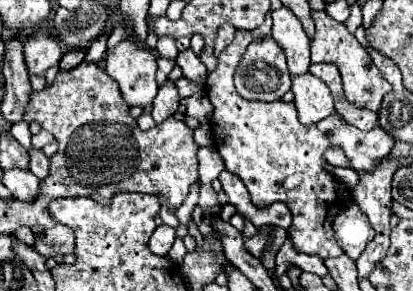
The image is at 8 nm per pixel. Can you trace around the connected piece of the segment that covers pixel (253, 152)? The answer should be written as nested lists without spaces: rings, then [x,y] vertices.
[[[237,30],[233,42],[219,54],[219,66],[207,74],[205,92],[215,108],[211,116],[213,140],[225,160],[225,168],[243,180],[257,208],[267,208],[273,202],[287,204],[293,214],[289,238],[299,252],[317,254],[321,258],[339,256],[343,250],[333,238],[331,224],[341,212],[341,204],[335,192],[335,178],[323,170],[325,162],[321,154],[329,146],[339,146],[357,172],[373,170],[379,160],[391,152],[395,140],[379,126],[369,132],[349,126],[339,114],[331,114],[313,126],[303,126],[293,102],[257,102],[241,98],[233,86],[233,74],[251,40],[253,34],[249,30]]]

